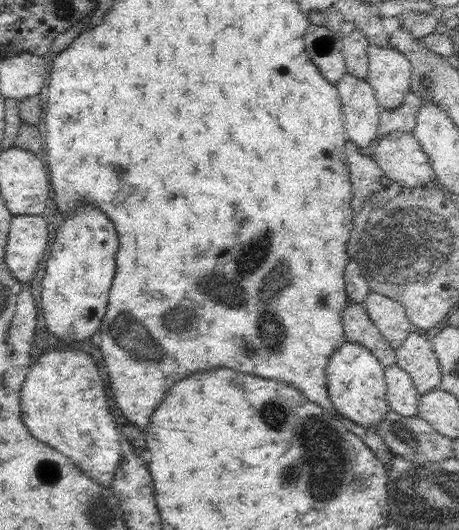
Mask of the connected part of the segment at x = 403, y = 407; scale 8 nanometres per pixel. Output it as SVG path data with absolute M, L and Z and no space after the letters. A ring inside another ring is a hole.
M394 364L385 367L385 382L389 409L406 417L417 415L419 395L410 375Z

